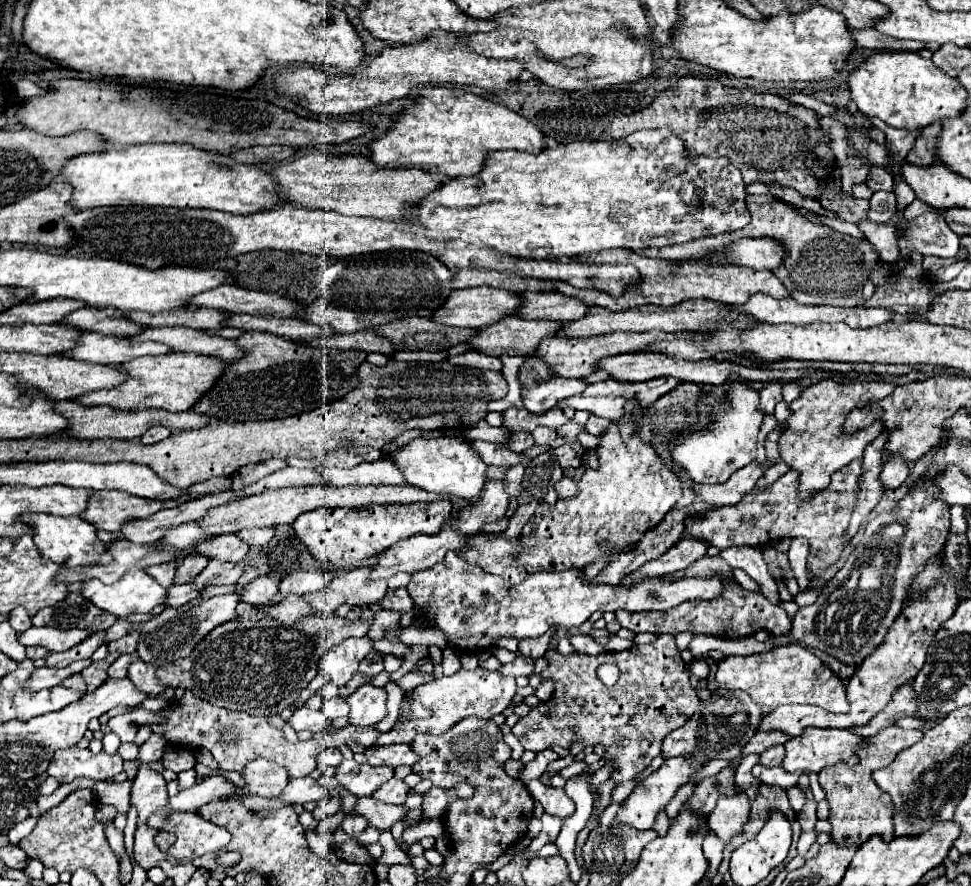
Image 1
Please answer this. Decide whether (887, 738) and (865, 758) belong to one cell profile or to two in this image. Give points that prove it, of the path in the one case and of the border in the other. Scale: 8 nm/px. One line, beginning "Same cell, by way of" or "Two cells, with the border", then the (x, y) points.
Same cell, by way of (880, 752)

